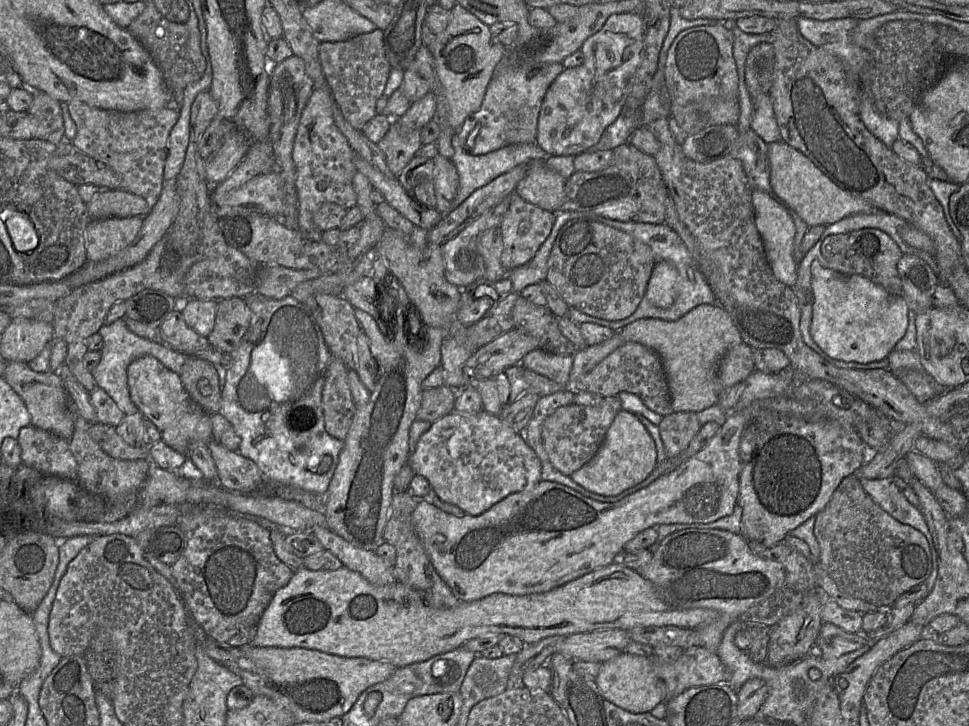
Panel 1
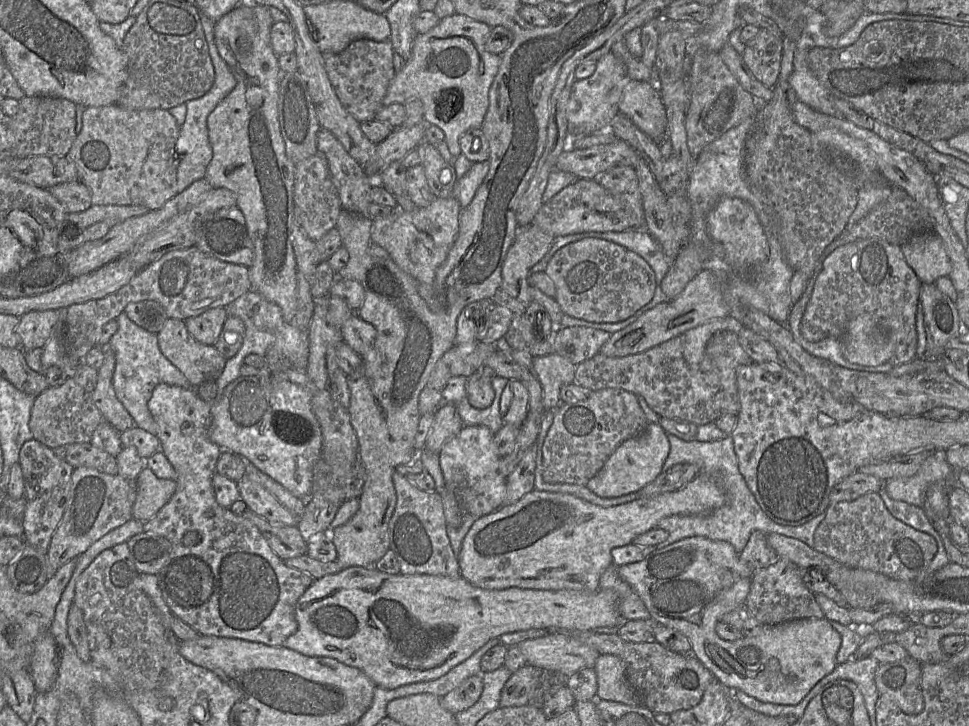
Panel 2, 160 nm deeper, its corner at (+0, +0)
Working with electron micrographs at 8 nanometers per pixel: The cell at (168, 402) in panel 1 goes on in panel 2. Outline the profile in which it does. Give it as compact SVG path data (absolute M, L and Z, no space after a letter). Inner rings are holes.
M158 384L148 401L148 409L157 424L157 438L160 441L160 450L165 454L176 472L176 490L172 498L149 521L144 523L144 532L154 533L166 538L172 546L171 555L167 565L158 574L159 587L163 599L171 613L191 626L202 636L216 636L222 638L235 638L249 642L262 643L268 646L283 646L285 640L297 631L298 625L295 619L295 607L299 598L310 587L314 579L305 572L288 567L270 548L259 529L248 519L234 514L229 508L220 506L215 498L212 485L212 477L216 473L216 465L222 449L209 437L209 429L212 422L210 403L203 401L194 388L182 388L168 384Z

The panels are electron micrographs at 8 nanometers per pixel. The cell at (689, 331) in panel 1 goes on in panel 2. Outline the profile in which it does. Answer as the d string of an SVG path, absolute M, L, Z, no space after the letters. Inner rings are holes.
M732 314L713 318L685 331L683 338L683 357L690 367L697 367L704 356L707 342L712 335L721 330L737 331L743 327L742 321Z

